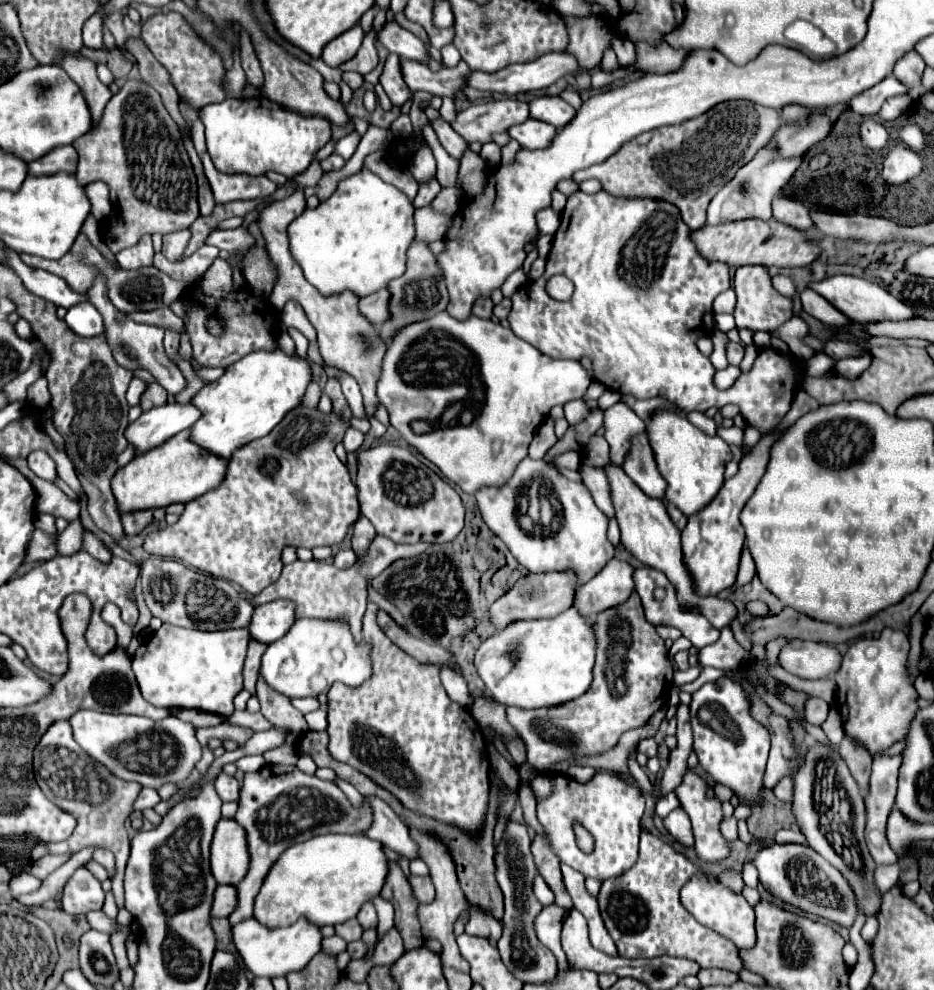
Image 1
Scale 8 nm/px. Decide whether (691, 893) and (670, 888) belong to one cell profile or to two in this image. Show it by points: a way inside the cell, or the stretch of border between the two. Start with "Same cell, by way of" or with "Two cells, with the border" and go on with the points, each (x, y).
Two cells, with the border (702, 871), (690, 877), (690, 880), (682, 887), (680, 891), (682, 905), (702, 925), (710, 927), (710, 929), (730, 939), (739, 948)

